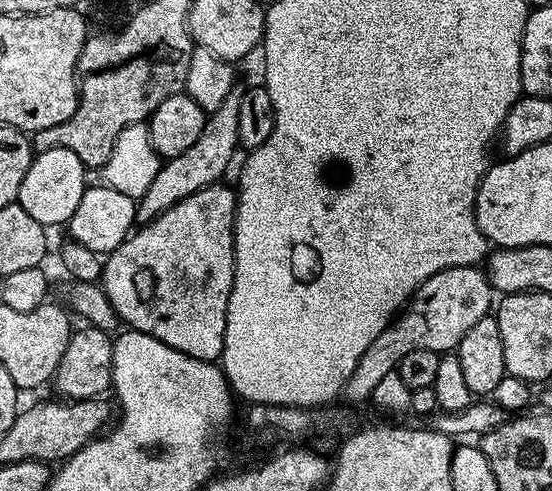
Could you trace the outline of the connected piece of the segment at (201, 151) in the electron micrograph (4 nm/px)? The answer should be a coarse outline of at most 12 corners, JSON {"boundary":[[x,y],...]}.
{"boundary":[[243,90],[208,114],[136,201],[139,222],[223,180],[239,152]]}

